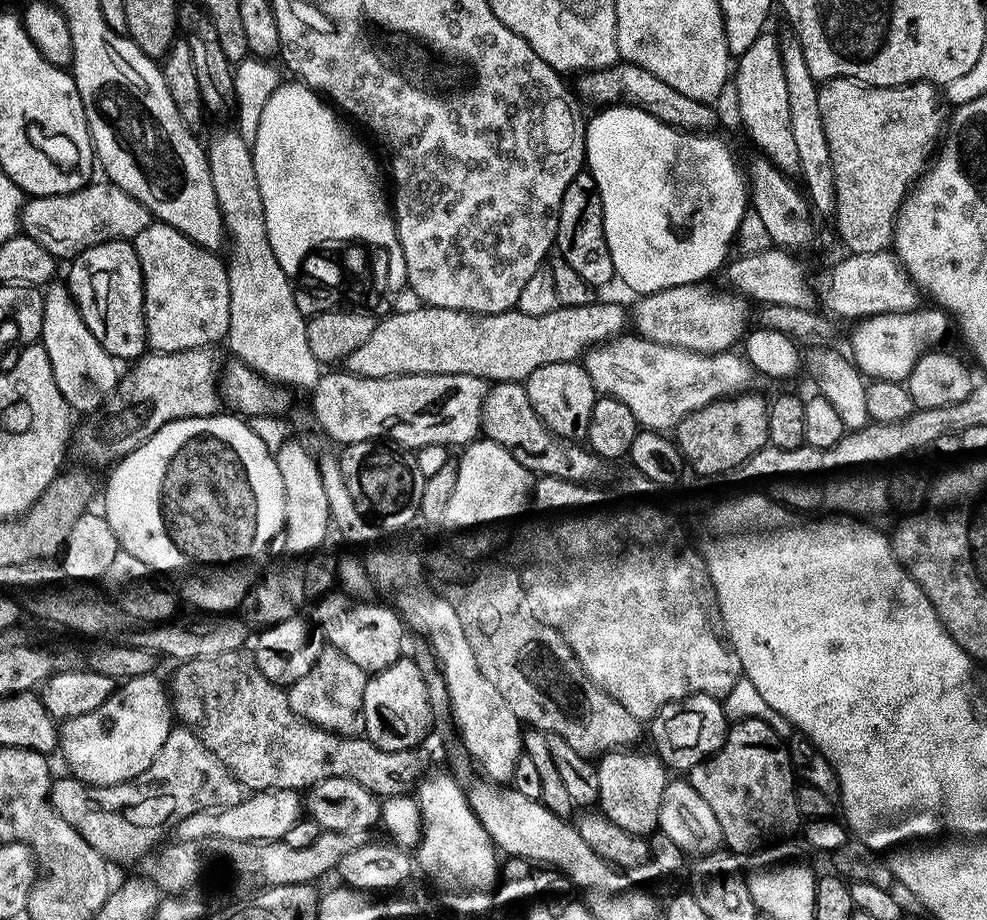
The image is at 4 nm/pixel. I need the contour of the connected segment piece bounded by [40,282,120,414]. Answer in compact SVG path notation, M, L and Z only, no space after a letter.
M55 283L45 293L46 317L40 342L50 355L55 381L75 413L99 411L116 392L120 381L119 363L108 355L90 328L86 326L72 294L63 283Z

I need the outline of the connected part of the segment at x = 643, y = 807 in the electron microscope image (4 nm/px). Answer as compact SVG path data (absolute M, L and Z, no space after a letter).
M640 750L609 752L599 757L596 769L600 788L599 811L603 812L614 826L626 830L626 834L641 838L659 833L658 813L662 811L662 794L670 783L670 772L659 756Z

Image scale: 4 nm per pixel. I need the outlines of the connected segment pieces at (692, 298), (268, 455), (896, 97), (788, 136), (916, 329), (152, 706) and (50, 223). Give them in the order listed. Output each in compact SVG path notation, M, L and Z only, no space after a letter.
M686 285L674 287L670 290L658 292L652 296L641 297L634 310L632 308L632 322L635 331L645 340L655 344L668 345L671 348L682 348L688 352L716 355L733 351L747 335L750 320L751 303L742 296L718 294L705 289L703 285Z
M236 414L224 415L175 420L162 426L162 430L158 430L158 434L154 434L154 438L147 440L141 448L134 450L129 456L125 456L113 467L116 469L113 470L112 477L108 480L108 497L104 500L105 509L103 508L121 549L135 554L142 562L146 562L146 566L150 566L153 572L157 574L169 572L172 576L184 576L187 574L188 568L204 568L201 570L200 576L202 579L208 580L208 584L200 586L194 584L189 588L188 594L198 602L200 607L205 608L208 611L205 613L208 614L231 613L243 602L244 595L251 590L252 583L254 583L254 588L261 575L260 567L267 562L268 551L271 550L272 543L275 540L277 543L283 537L284 523L286 522L286 486L282 486L282 470L278 470L278 462L273 449L268 449L267 442L248 425L251 423L247 419Z
M830 80L826 86L819 89L818 104L821 107L822 122L826 127L826 140L829 142L830 162L833 164L836 179L836 215L834 231L840 238L840 243L851 255L882 254L893 247L896 238L896 219L900 216L900 208L908 199L917 180L924 175L930 164L934 149L941 143L942 133L946 128L946 112L940 109L941 93L935 84L907 84L901 88L869 88L867 84L859 84L857 80Z
M765 34L746 50L746 54L739 57L734 68L734 88L736 84L736 104L740 107L740 120L748 131L748 136L765 152L763 154L785 174L800 172L797 143L794 142L794 132L791 130L790 92L787 90L786 74L784 73L781 41L775 40L771 34Z
M922 308L917 312L890 313L863 319L852 334L852 360L867 379L905 383L925 352L933 347L934 336L944 336L950 320L943 309Z
M151 675L127 681L123 686L117 687L106 706L102 706L97 712L67 721L60 728L59 751L64 752L64 760L72 771L69 773L75 779L81 780L84 784L92 784L96 788L113 788L146 774L146 770L154 766L174 727L173 702L166 691L165 681L163 684L156 679L155 675Z
M89 183L87 188L65 196L37 196L29 199L23 207L23 235L34 238L38 246L50 250L60 262L71 262L88 248L105 244L111 240L135 241L142 230L146 230L154 217L142 202L138 202L126 190L116 184Z

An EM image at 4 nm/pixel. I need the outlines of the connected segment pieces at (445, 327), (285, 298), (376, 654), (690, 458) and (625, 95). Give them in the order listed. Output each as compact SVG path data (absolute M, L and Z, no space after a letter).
M593 302L584 307L563 307L544 315L530 315L519 310L511 312L503 312L498 315L480 316L474 315L471 312L460 312L452 310L442 310L441 308L430 308L422 306L418 310L410 310L400 314L394 314L386 320L381 319L374 330L374 334L370 336L370 340L366 345L358 348L354 354L347 357L344 361L345 371L348 371L354 376L364 378L386 378L400 376L429 376L430 374L468 374L470 377L478 377L480 380L487 380L489 383L525 383L533 376L536 370L540 370L546 365L571 364L577 363L592 347L607 343L608 340L621 335L629 325L629 313L618 304L600 304Z
M220 131L206 150L230 248L232 244L232 260L227 261L230 330L226 344L232 347L235 359L243 361L265 380L277 386L289 384L292 388L311 390L320 383L322 365L314 358L314 350L310 350L308 320L298 314L293 277L278 266L278 258L274 258L270 246L253 149L237 132Z
M339 595L320 604L319 623L327 643L342 650L350 662L362 666L366 673L375 674L397 664L405 655L404 632L406 633L406 624L399 611L395 607L383 608L380 604L352 604L348 608L349 597Z
M741 394L726 400L717 400L716 403L698 410L694 415L688 416L682 421L678 429L680 451L686 457L690 468L692 464L693 470L698 474L697 477L717 476L718 473L730 470L734 466L742 466L742 462L746 462L754 454L769 447L768 410L770 404L767 399L764 401L762 397L752 395Z
M621 62L612 68L604 68L600 72L589 72L581 75L579 95L585 101L593 100L596 106L624 106L641 108L646 114L658 118L671 128L678 128L682 132L693 134L712 134L720 124L720 116L711 104L704 104L701 100L686 98L686 94L678 94L674 86L666 86L662 78L650 74L639 68L637 64Z

